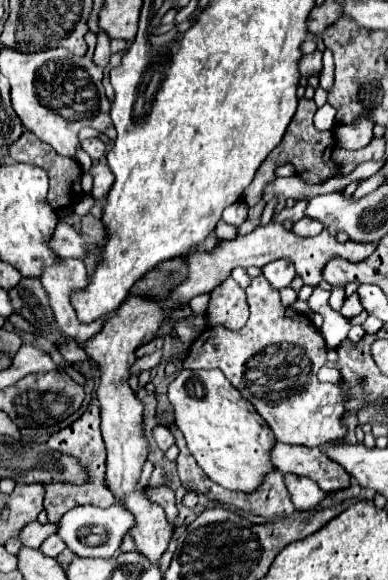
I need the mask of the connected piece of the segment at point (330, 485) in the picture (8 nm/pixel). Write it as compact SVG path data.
M274 442L270 448L270 460L282 474L292 472L316 480L324 492L340 490L350 484L348 472L332 462L320 448Z

